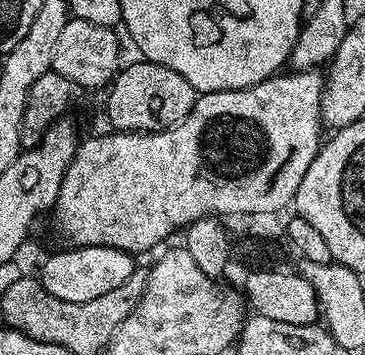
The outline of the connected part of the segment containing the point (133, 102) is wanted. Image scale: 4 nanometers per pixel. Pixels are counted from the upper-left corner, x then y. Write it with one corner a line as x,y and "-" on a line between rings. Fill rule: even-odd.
135,59
126,67
120,68
109,86
109,92
115,96
115,113
113,113
110,124
116,130
122,131
129,125
129,133
133,133
133,125
151,125
153,123
153,115
157,115
157,113
151,113
149,109
155,109
159,103
159,93
155,89
155,85
159,85
159,81
147,79
147,77
161,77
161,103
163,103
161,109
163,109
163,113
159,115
159,130
170,129
171,126
178,125
191,113
197,94
195,88
184,77
177,75
177,71
164,65
158,65
153,69
152,61
149,61
149,67
139,67
139,59

